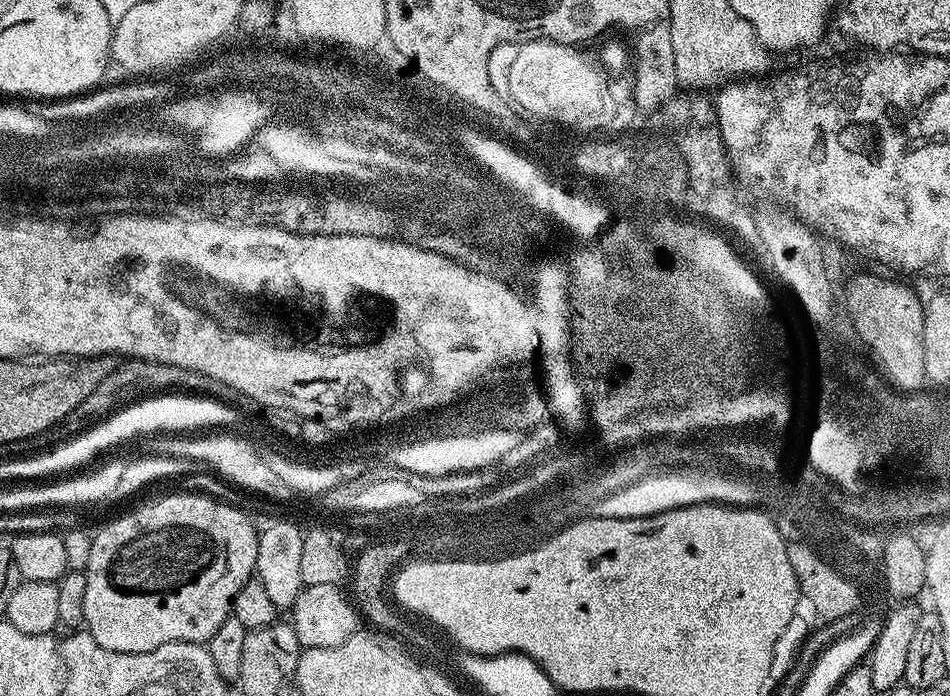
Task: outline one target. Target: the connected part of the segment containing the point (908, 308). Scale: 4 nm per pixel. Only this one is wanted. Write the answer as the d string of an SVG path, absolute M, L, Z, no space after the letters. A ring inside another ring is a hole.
M880 276L851 277L853 288L851 292L852 312L856 312L856 320L860 331L863 332L863 345L874 357L875 363L882 369L883 375L892 382L897 389L915 392L925 383L922 370L922 326L924 325L924 305L921 297L916 297L904 284L896 280L883 280Z

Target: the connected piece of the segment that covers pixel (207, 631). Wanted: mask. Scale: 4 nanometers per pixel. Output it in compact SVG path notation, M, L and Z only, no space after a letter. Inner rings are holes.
M177 491L171 499L159 499L157 501L150 501L148 503L141 503L141 508L136 508L133 512L128 512L125 516L120 516L117 520L112 520L100 533L92 536L92 545L90 546L90 558L86 571L83 573L84 577L84 620L86 623L86 630L94 638L94 642L98 642L98 646L102 646L106 650L114 650L115 652L149 652L154 650L158 646L163 644L169 644L175 640L184 640L187 644L199 644L201 642L206 642L211 636L215 634L218 630L218 626L222 626L222 622L227 620L230 615L230 609L232 607L232 600L238 594L238 590L242 590L242 586L248 580L253 579L254 573L256 571L256 551L258 550L258 533L256 532L254 526L251 525L247 518L246 511L243 507L235 508L228 504L219 504L214 502L210 498L205 496L195 496L194 494L186 494L185 492Z

